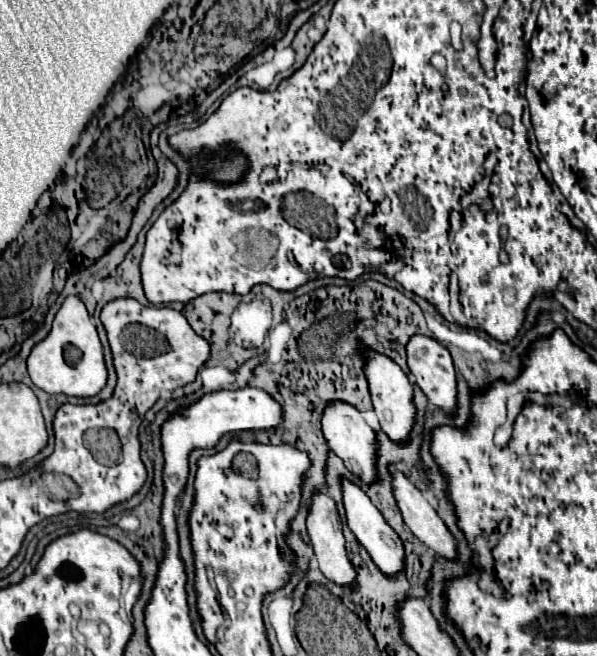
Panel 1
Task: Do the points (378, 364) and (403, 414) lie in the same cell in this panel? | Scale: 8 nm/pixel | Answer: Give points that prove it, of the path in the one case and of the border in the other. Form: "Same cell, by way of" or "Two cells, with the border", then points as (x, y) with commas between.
Same cell, by way of (385, 391)

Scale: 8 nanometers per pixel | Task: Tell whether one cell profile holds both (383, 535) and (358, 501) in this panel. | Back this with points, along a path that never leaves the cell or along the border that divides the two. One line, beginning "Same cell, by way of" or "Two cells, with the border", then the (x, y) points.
Same cell, by way of (385, 534)

